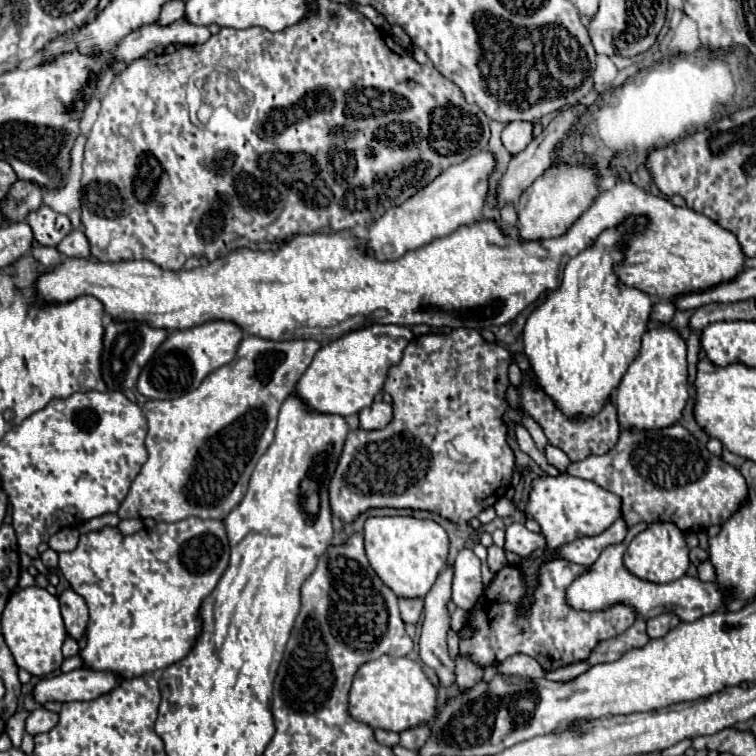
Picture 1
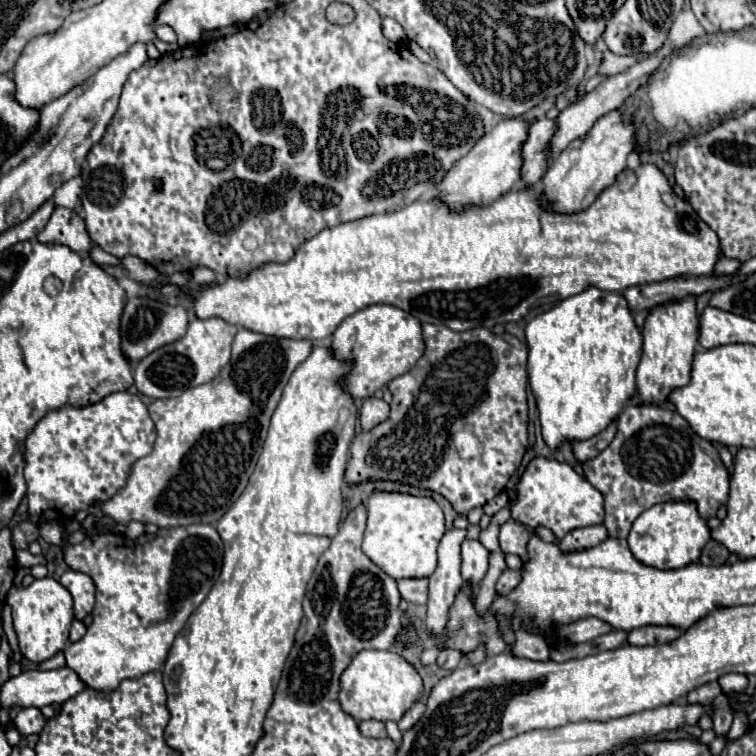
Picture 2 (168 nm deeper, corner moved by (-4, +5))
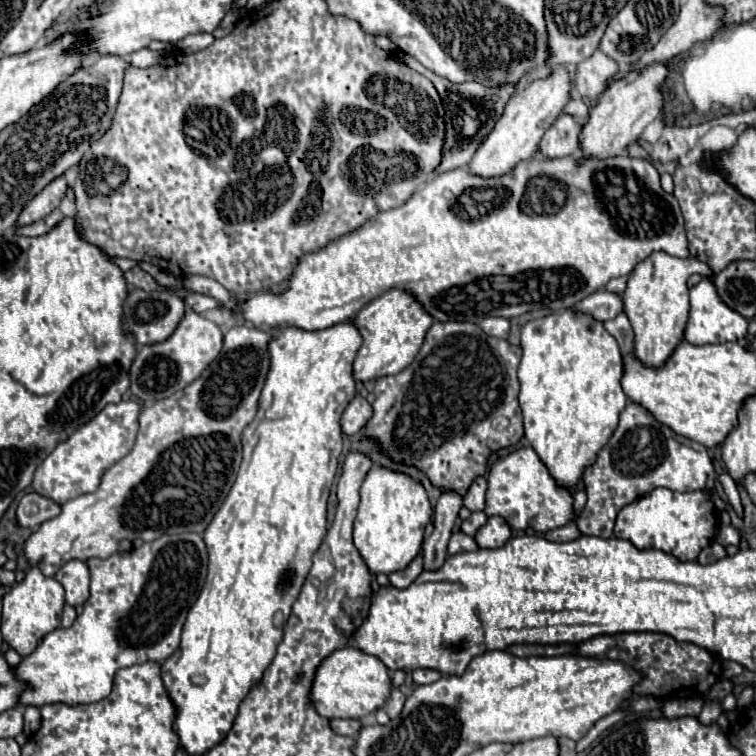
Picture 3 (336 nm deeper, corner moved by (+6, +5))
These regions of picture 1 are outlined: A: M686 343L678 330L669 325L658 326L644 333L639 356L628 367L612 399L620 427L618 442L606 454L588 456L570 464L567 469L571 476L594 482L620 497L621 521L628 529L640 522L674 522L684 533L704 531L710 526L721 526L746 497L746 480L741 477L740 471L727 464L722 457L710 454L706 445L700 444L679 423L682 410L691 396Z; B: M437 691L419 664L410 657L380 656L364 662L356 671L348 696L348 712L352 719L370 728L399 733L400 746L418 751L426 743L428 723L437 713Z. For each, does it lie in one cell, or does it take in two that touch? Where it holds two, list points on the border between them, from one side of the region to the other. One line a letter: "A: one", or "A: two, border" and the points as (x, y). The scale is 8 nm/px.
A: two, border (678, 422), (676, 421), (663, 427), (620, 428)
B: two, border (427, 724), (425, 722), (418, 722), (413, 726), (408, 726), (399, 733)

